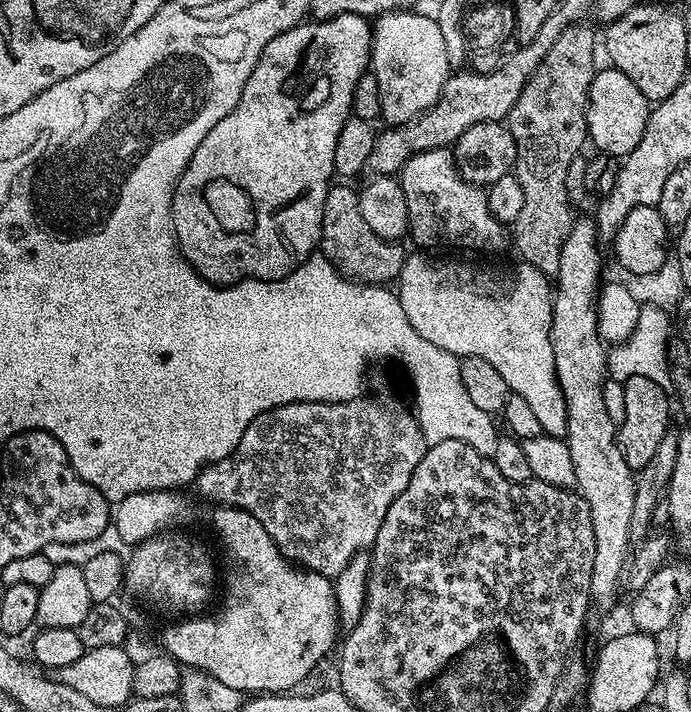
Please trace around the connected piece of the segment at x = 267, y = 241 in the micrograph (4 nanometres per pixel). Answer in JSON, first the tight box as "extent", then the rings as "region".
{"extent":[172,14,373,286],"region":[[[342,14],[329,20],[308,23],[298,23],[290,30],[278,34],[278,38],[266,42],[266,50],[262,50],[250,78],[246,78],[246,86],[242,90],[238,106],[234,106],[234,110],[230,110],[230,114],[226,114],[226,118],[222,118],[222,122],[218,122],[218,126],[214,126],[214,130],[210,130],[210,134],[202,138],[202,146],[194,150],[186,170],[176,179],[176,186],[172,190],[172,221],[176,231],[176,245],[193,270],[214,285],[231,286],[239,284],[241,280],[281,280],[291,272],[296,272],[298,266],[305,264],[320,247],[324,203],[334,180],[334,146],[338,146],[338,134],[352,115],[354,86],[358,86],[358,82],[370,68],[373,25],[358,14]]]}

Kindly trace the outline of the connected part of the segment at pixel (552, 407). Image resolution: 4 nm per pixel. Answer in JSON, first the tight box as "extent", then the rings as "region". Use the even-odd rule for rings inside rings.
{"extent":[398,254,568,437],"region":[[[436,254],[416,255],[420,256],[405,255],[398,277],[398,295],[402,310],[406,310],[406,318],[410,318],[410,326],[414,326],[426,342],[434,342],[434,346],[458,358],[486,358],[486,362],[506,378],[509,393],[530,402],[538,422],[542,422],[543,435],[563,437],[568,430],[568,419],[564,395],[556,380],[554,346],[550,342],[554,288],[549,277],[523,262],[517,263],[513,272],[491,272],[488,268],[463,264],[460,260],[439,260]]]}

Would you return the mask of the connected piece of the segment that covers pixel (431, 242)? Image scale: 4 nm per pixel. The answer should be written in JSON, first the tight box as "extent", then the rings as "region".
{"extent":[398,148,510,252],"region":[[[435,148],[414,154],[406,166],[398,173],[402,194],[406,194],[408,211],[408,236],[420,250],[440,250],[436,248],[481,248],[484,252],[496,252],[510,236],[504,233],[505,225],[491,212],[488,193],[483,187],[469,182],[460,175],[455,155],[449,149]]]}

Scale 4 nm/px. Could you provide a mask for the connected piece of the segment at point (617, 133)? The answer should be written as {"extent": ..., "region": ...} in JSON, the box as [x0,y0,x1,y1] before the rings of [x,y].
{"extent":[588,66,650,158],"region":[[[611,66],[601,67],[590,82],[588,91],[588,140],[597,153],[607,153],[623,158],[636,152],[638,142],[646,130],[650,101],[622,74],[622,70]]]}

